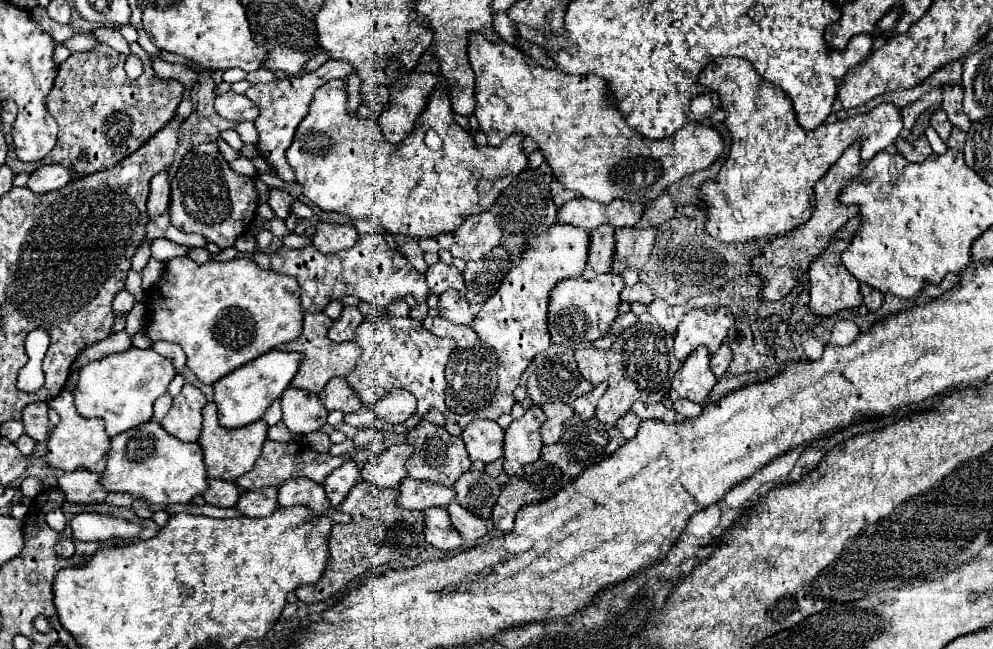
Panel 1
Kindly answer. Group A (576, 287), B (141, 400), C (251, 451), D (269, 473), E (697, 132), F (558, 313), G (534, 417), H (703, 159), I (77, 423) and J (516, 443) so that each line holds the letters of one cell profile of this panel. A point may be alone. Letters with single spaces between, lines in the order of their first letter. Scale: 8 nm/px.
A F
B
C
D
E H
G J
I

